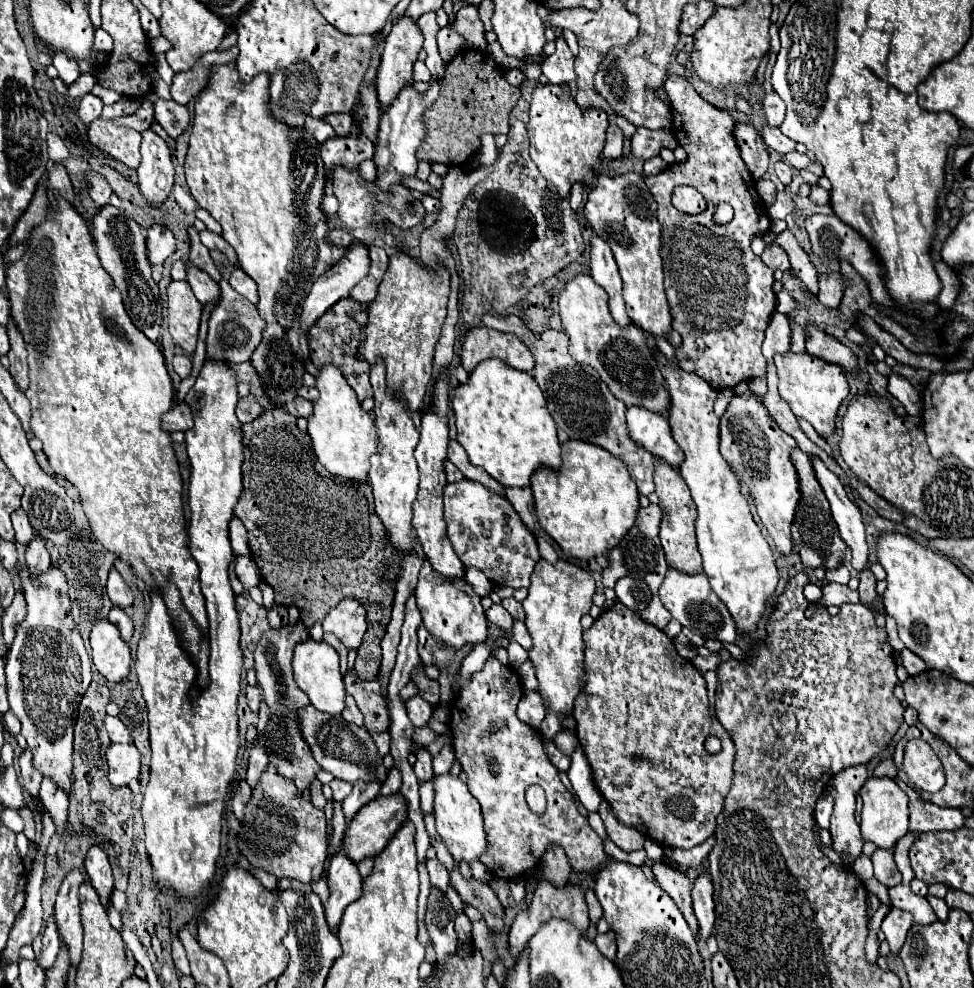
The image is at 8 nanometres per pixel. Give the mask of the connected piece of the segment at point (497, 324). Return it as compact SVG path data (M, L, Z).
M484 314L482 316L482 326L494 328L498 332L512 332L520 340L526 342L526 346L532 350L536 358L536 368L534 368L534 380L538 382L540 390L544 392L546 398L546 408L552 414L554 422L558 428L562 428L570 438L574 440L584 440L602 446L608 450L612 456L620 458L626 462L632 480L638 486L638 492L648 496L654 492L654 456L642 448L636 446L632 438L628 438L628 428L626 428L626 404L608 390L608 386L598 378L598 372L592 366L580 366L568 352L568 336L558 330L546 330L538 338L530 338L530 330L526 324L514 316L492 316Z

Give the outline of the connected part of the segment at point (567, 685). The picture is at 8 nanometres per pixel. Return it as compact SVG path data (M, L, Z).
M540 560L532 572L528 596L522 604L526 610L526 628L534 644L528 656L536 668L540 694L548 708L548 714L540 726L540 734L558 734L562 730L560 722L564 712L572 712L574 698L584 682L584 642L580 618L592 608L594 588L594 578L578 564L568 560L556 560L554 564Z

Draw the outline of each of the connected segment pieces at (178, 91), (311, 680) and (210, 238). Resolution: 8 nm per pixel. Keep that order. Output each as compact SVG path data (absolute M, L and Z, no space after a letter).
M228 48L226 52L206 52L200 62L194 64L194 68L190 70L184 70L180 74L174 74L174 82L170 86L170 92L172 92L172 98L186 106L192 98L198 96L198 92L202 90L202 86L206 84L208 80L208 74L210 74L210 66L212 64L224 64L224 62L230 62L238 56L238 48Z
M308 638L306 642L300 642L294 648L294 658L292 658L292 670L294 670L294 680L298 688L308 696L310 704L326 714L340 714L344 710L344 680L340 676L340 666L338 666L338 654L332 646L326 642L314 642Z
M204 230L204 232L200 232L200 240L204 242L204 246L206 246L208 250L218 250L218 252L226 254L226 256L230 258L230 262L234 264L234 268L240 268L240 266L238 266L238 260L236 260L234 250L232 250L224 240L222 240L222 236L218 236L218 234L210 232L210 230Z

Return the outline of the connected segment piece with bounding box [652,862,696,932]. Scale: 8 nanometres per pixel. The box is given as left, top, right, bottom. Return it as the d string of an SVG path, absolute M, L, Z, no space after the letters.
M654 862L652 872L656 878L656 884L676 902L688 926L692 928L692 932L696 932L696 918L692 918L692 896L690 896L692 880L670 862Z

